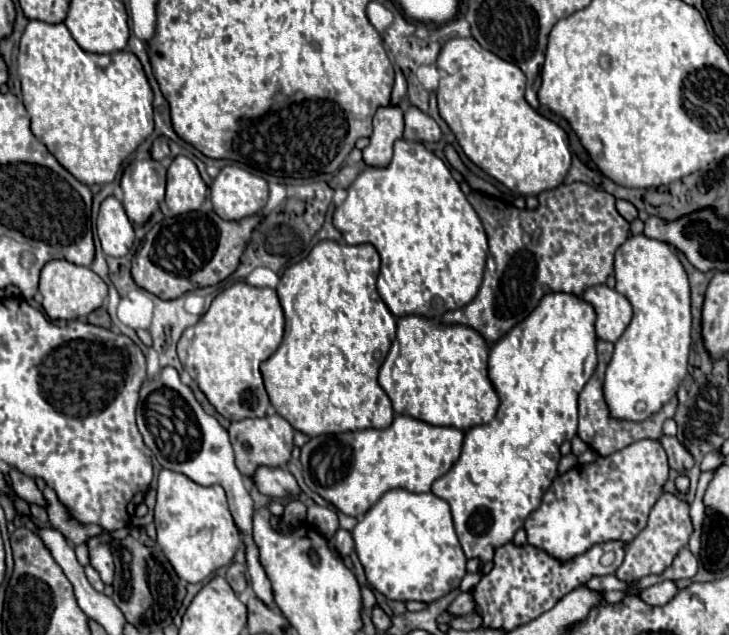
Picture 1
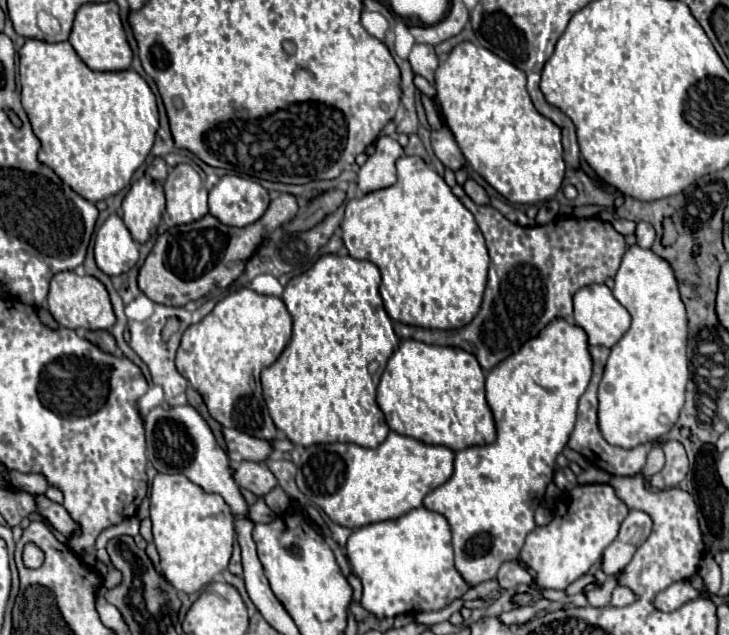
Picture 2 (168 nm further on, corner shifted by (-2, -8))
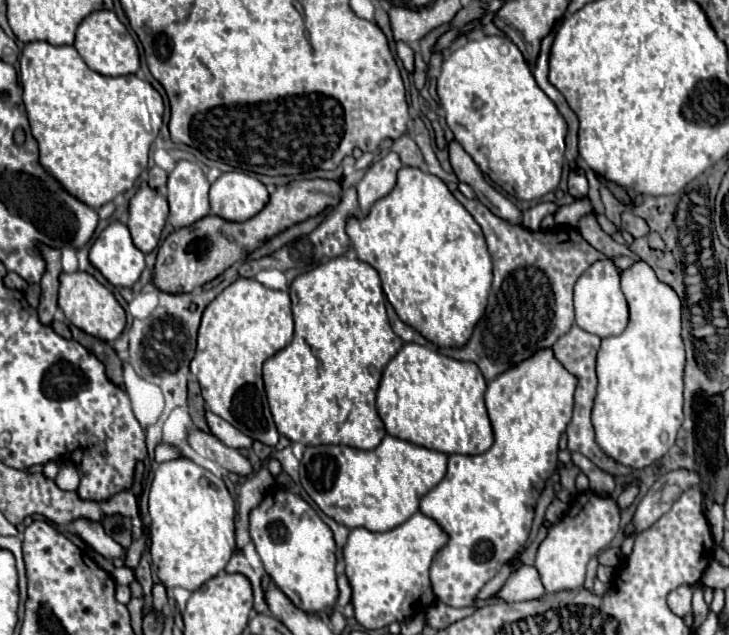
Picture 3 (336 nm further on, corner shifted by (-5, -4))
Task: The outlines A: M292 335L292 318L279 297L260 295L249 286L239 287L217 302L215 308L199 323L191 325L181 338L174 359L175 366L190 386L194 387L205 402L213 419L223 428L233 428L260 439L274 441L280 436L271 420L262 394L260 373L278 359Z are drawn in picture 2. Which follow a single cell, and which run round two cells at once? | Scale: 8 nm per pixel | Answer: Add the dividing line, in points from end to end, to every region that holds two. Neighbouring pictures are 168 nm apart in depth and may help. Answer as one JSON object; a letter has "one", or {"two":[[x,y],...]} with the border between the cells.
{"A":"one"}

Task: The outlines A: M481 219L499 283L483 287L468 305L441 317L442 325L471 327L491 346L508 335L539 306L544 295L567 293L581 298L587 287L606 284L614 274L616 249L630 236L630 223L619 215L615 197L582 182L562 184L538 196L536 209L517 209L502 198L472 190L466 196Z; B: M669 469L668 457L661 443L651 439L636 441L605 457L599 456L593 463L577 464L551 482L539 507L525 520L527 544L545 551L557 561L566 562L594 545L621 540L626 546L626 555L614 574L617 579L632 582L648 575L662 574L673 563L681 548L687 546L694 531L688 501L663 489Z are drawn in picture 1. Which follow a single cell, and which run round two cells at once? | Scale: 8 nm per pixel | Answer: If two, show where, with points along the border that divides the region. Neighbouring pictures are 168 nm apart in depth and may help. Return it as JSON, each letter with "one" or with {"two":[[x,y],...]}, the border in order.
{"A":"one","B":{"two":[[664,491],[652,505],[647,515],[645,526],[625,545]]}}

